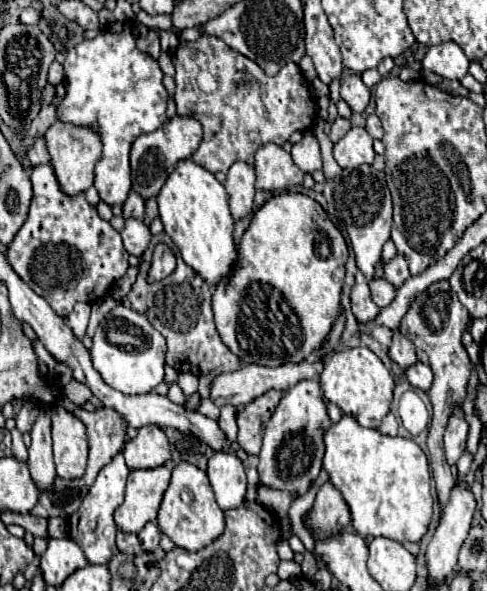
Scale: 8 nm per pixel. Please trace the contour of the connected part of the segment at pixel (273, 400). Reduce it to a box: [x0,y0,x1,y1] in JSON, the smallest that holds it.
[237,391,285,455]

